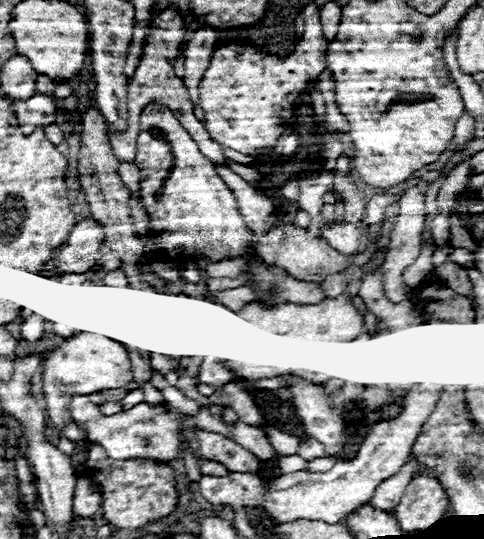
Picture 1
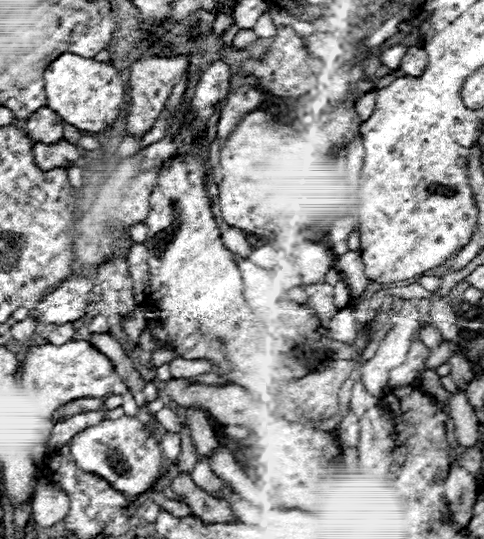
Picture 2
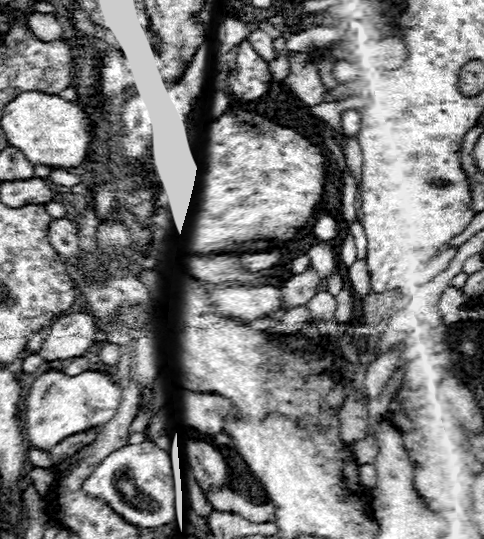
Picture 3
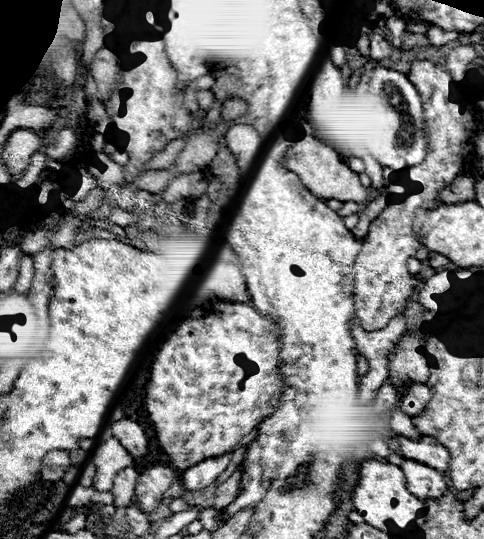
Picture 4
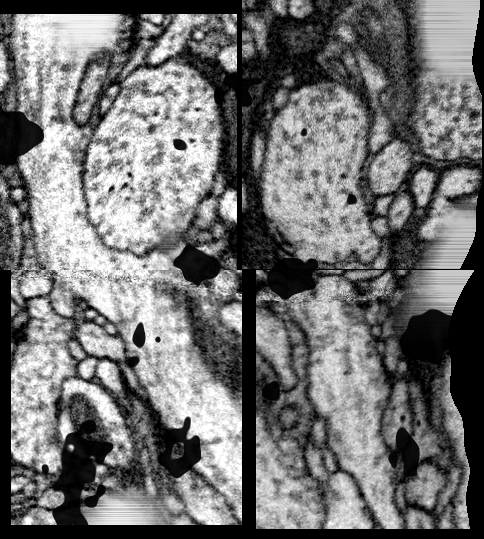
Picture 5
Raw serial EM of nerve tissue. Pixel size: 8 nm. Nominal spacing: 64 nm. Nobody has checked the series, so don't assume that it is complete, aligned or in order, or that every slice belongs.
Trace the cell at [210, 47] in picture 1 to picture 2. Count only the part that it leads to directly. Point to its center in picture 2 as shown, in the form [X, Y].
[246, 99]

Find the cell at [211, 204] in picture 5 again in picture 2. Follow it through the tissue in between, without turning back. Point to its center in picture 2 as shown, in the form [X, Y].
[315, 261]

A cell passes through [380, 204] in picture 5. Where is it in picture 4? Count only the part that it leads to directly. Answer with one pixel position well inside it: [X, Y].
[22, 283]

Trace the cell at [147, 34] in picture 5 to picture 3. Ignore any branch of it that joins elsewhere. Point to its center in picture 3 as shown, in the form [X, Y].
[236, 31]

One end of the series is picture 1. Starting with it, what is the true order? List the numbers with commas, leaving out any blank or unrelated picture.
1, 2, 3, 4, 5

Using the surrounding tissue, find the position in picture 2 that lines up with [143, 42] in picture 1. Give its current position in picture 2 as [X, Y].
[179, 105]

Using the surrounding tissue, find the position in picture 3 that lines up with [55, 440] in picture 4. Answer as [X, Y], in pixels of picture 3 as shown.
[410, 71]

